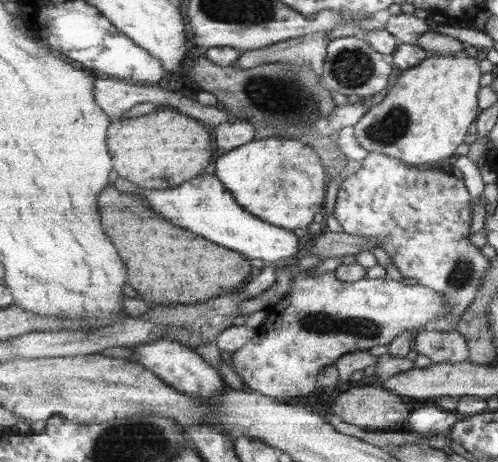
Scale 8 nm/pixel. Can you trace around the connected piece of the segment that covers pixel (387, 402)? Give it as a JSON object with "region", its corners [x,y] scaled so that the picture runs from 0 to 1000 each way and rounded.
{"region":[[[721,835],[685,851],[655,898],[683,903],[691,916],[711,918],[739,933],[809,931],[827,898],[821,874],[805,857],[775,844],[771,838]]]}

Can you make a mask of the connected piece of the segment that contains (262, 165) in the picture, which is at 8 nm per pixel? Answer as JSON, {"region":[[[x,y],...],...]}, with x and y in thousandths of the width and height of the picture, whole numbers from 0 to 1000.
{"region":[[[592,299],[512,301],[448,329],[430,351],[430,379],[504,463],[570,496],[614,494],[637,459],[651,459],[657,429],[655,359],[641,331]]]}

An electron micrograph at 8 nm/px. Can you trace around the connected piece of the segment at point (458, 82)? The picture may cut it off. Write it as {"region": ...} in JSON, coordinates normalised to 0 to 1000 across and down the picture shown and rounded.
{"region":[[[950,115],[890,121],[863,117],[857,130],[819,154],[799,156],[799,169],[779,193],[773,212],[743,232],[741,242],[715,268],[713,299],[741,329],[759,329],[803,342],[823,357],[861,355],[916,340],[914,325],[934,307],[942,273],[956,268],[968,234],[962,229],[966,195],[966,147]]]}

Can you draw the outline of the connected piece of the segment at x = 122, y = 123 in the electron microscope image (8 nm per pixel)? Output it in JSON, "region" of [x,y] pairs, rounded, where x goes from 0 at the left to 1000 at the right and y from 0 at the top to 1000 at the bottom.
{"region":[[[343,232],[319,234],[287,255],[227,260],[219,286],[215,312],[235,372],[275,403],[315,411],[363,403],[408,377],[428,351],[438,314],[404,262]]]}

